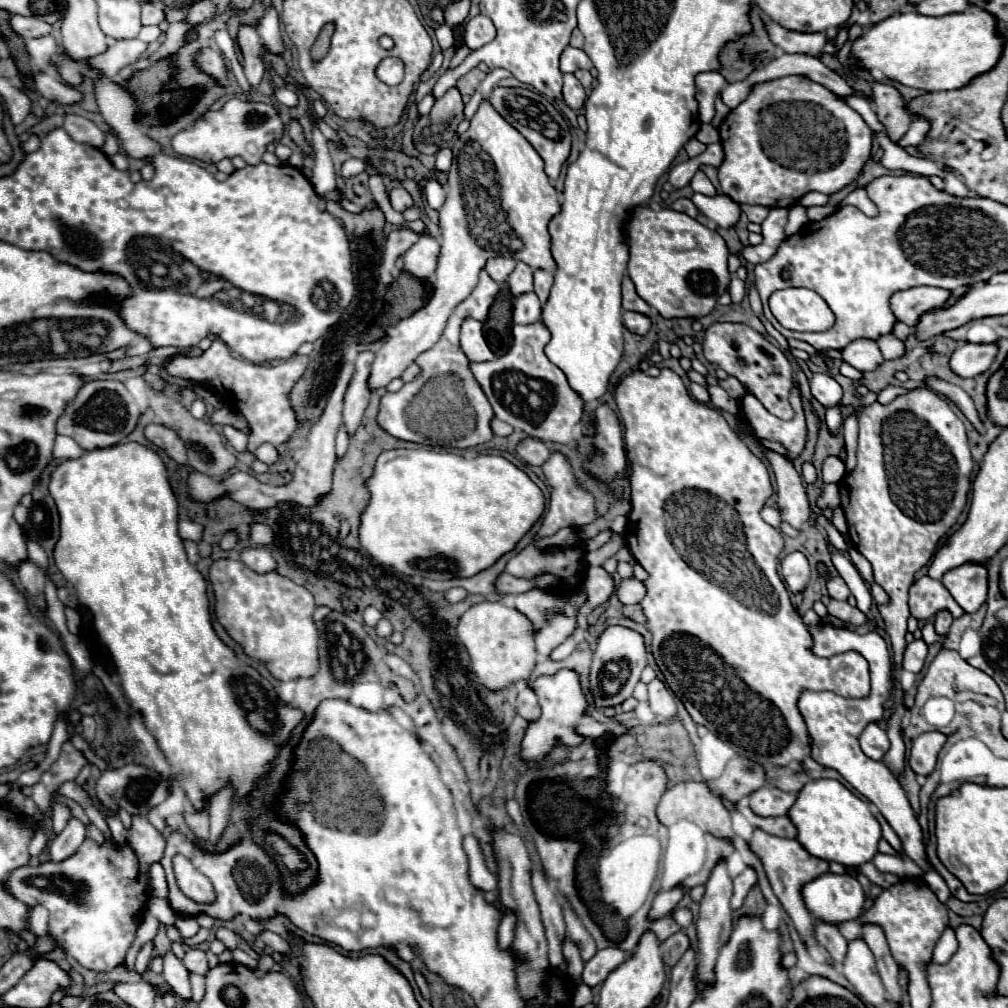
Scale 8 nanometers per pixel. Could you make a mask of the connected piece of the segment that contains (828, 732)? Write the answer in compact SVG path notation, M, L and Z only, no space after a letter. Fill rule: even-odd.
M830 623L810 625L808 631L814 641L814 645L810 647L814 655L834 657L838 653L856 651L868 661L868 667L870 667L870 693L862 699L840 697L832 691L802 691L800 693L798 711L808 727L812 759L816 763L820 763L822 767L838 771L858 793L862 793L868 801L872 801L878 807L878 811L884 815L888 825L894 829L894 833L900 837L904 853L918 865L928 865L926 853L924 853L924 843L922 843L922 831L920 831L916 815L908 803L908 797L904 795L904 789L900 787L900 783L896 783L896 777L886 769L886 765L882 761L876 763L876 761L868 759L860 751L860 745L858 745L860 731L868 723L878 723L882 719L882 715L884 715L882 705L890 697L890 691L892 691L892 663L890 663L886 641L874 631L860 635L856 631L840 629Z

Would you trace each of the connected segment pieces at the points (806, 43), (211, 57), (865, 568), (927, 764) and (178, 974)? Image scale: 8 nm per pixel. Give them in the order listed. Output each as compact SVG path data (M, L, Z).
M766 19L764 27L768 31L770 41L776 47L788 51L788 53L820 55L820 53L824 53L826 45L828 45L828 39L826 39L824 33L800 33L800 31L792 31L792 29L786 29L786 27L778 25L772 19Z
M200 49L196 57L196 65L210 75L220 87L228 87L228 67L224 63L224 57L216 49Z
M851 547L849 549L850 560L859 571L862 578L871 585L874 583L873 571L870 562L856 549Z
M938 731L922 733L920 737L916 737L910 749L910 757L908 757L910 769L916 775L930 775L934 771L938 751L942 749L944 743L946 743L946 737Z
M168 951L164 955L164 971L162 971L162 975L168 981L168 985L182 999L192 999L192 989L190 989L190 981L188 981L188 969L182 965L182 961L172 951Z

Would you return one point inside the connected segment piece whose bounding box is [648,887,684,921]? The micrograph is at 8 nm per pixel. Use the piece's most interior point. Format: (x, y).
(663, 904)

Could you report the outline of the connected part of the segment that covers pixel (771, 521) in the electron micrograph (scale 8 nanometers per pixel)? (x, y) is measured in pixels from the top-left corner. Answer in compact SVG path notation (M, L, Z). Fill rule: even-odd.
M764 507L762 509L762 519L768 523L768 525L772 525L772 527L780 527L780 523L782 523L782 519L780 519L780 513L774 509L774 507Z

